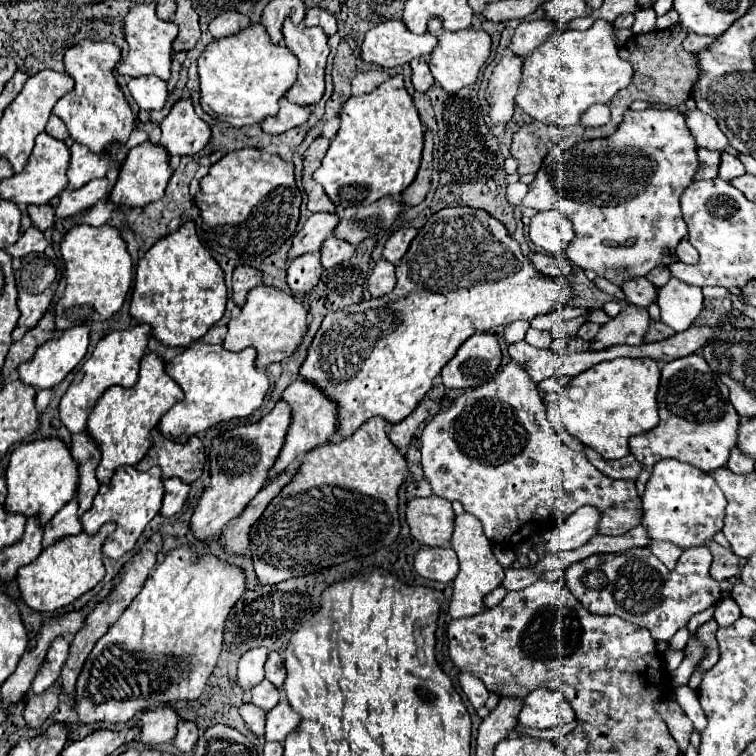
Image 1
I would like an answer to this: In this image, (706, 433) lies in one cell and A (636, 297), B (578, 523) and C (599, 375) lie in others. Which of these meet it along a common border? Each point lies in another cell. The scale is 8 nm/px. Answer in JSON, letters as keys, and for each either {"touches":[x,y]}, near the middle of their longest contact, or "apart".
{"A":"apart","B":"apart","C":{"touches":[657,411]}}

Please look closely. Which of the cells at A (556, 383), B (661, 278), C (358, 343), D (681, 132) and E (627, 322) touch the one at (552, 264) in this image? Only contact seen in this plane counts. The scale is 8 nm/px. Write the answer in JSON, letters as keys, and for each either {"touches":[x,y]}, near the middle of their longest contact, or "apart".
{"A":"apart","B":"apart","C":{"touches":[543,273]},"D":{"touches":[570,261]},"E":"apart"}

